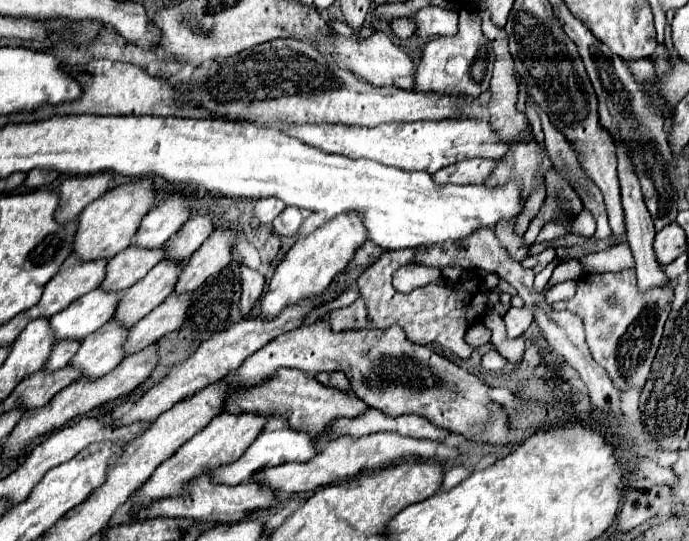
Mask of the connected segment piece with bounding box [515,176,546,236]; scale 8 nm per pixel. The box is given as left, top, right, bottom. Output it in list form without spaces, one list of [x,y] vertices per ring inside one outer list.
[[[537,176],[537,178],[539,181],[537,189],[535,189],[527,199],[524,208],[517,219],[515,227],[517,235],[524,235],[529,227],[530,222],[538,214],[540,207],[546,198],[544,178],[541,176]]]

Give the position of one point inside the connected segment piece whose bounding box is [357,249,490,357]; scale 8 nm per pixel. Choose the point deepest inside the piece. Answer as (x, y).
(440, 312)

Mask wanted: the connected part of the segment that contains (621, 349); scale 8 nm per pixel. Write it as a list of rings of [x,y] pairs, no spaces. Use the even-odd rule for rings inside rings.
[[[625,269],[619,273],[599,273],[581,277],[577,283],[577,293],[569,301],[553,303],[555,311],[571,311],[581,317],[585,325],[585,343],[593,359],[607,371],[613,385],[619,391],[631,387],[643,387],[651,371],[651,363],[659,349],[663,335],[663,325],[671,309],[673,283],[665,289],[653,289],[651,293],[639,293],[635,269]]]

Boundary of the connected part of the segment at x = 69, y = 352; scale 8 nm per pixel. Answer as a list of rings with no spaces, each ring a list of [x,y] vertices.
[[[59,341],[55,343],[47,363],[43,365],[43,371],[57,371],[57,369],[63,369],[71,357],[77,353],[79,349],[79,341]]]

